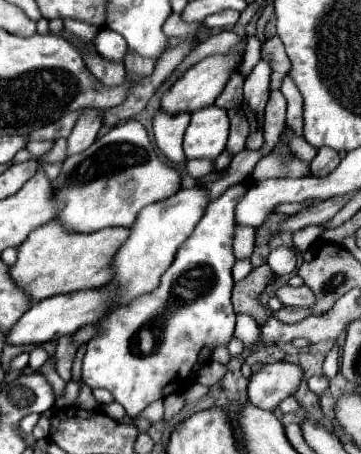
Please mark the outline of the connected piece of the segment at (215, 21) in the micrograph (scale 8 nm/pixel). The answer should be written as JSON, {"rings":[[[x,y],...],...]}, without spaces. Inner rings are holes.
{"rings":[[[225,9],[225,11],[219,11],[219,13],[213,13],[209,15],[203,25],[205,27],[211,27],[211,29],[221,29],[221,27],[231,27],[239,21],[239,11],[233,11],[233,9]]]}

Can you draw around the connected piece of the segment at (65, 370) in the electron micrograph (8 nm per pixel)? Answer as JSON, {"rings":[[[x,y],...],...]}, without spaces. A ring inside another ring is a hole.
{"rings":[[[63,337],[57,345],[57,353],[55,353],[55,361],[57,361],[57,373],[61,375],[61,379],[69,381],[71,379],[71,363],[73,357],[77,353],[77,347],[73,345],[73,341],[69,341],[71,337]]]}

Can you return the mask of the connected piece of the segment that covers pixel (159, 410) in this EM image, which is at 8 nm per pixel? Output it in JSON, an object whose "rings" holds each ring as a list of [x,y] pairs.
{"rings":[[[157,399],[155,403],[151,403],[143,413],[143,417],[147,417],[151,423],[157,423],[163,419],[163,399]]]}

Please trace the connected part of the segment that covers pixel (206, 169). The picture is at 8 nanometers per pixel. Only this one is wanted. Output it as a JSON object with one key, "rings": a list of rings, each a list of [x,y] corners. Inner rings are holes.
{"rings":[[[201,159],[199,161],[187,161],[185,169],[193,179],[201,179],[201,177],[205,177],[213,171],[213,163],[211,161],[201,161]]]}

